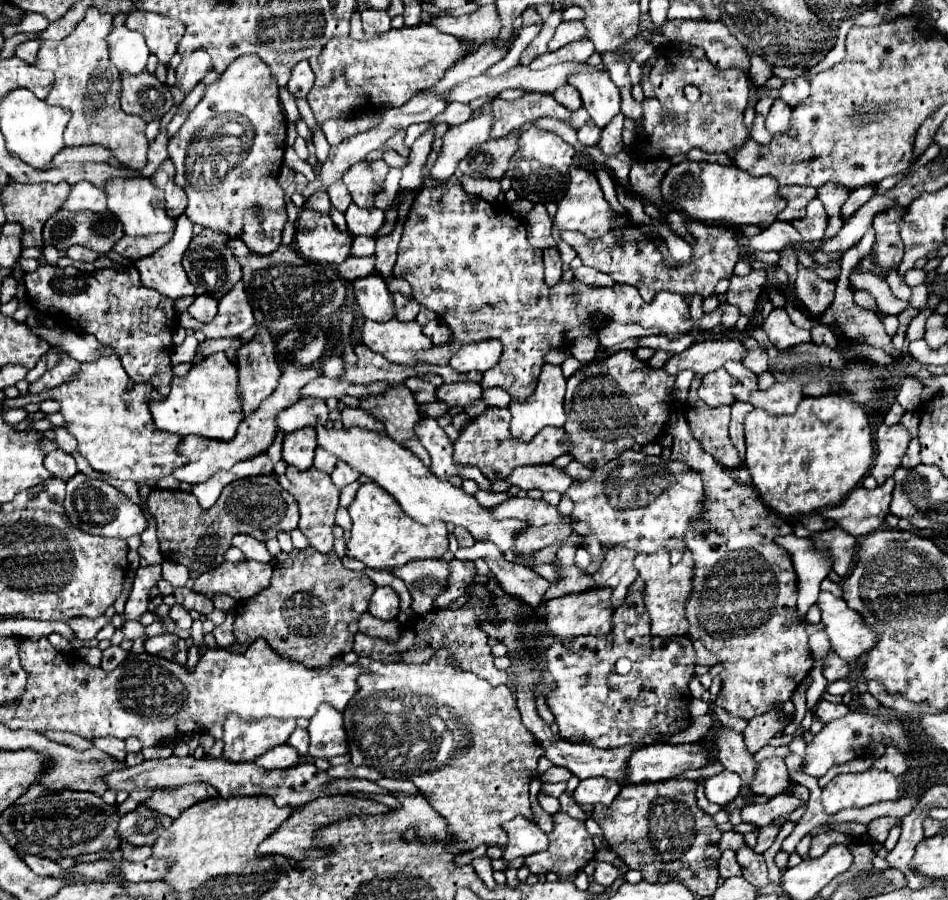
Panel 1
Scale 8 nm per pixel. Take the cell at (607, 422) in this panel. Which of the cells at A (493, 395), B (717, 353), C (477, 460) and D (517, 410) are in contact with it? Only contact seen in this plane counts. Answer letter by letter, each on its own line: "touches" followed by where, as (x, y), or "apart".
A: apart
B: touches (668, 372)
C: touches (568, 438)
D: touches (564, 404)

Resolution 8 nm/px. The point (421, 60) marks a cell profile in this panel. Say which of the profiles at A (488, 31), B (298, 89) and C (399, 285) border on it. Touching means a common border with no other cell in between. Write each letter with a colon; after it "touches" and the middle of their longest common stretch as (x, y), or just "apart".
A: touches (454, 35)
B: touches (314, 78)
C: apart

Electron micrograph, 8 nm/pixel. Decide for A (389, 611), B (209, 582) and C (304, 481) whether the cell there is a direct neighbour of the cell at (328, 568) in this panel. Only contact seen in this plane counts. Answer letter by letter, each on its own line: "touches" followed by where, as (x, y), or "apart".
A: touches (370, 598)
B: touches (267, 586)
C: touches (319, 551)

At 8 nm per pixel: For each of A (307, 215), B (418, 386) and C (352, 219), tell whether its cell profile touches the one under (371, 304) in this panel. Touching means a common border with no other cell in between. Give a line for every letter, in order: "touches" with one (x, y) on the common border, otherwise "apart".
A: apart
B: apart
C: apart

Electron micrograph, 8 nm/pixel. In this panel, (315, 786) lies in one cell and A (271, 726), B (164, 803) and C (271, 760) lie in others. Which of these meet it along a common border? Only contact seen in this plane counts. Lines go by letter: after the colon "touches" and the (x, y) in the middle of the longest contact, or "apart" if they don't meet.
A: touches (236, 762)
B: touches (189, 783)
C: touches (274, 769)

